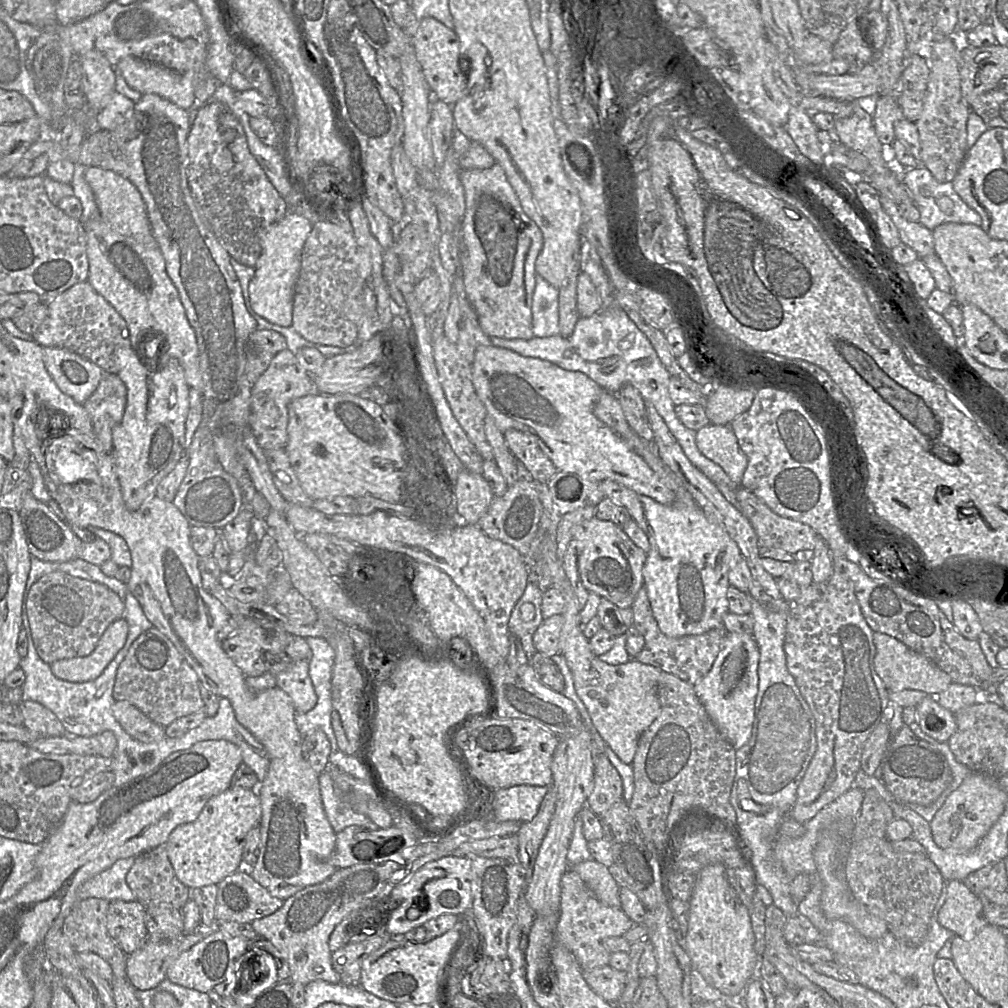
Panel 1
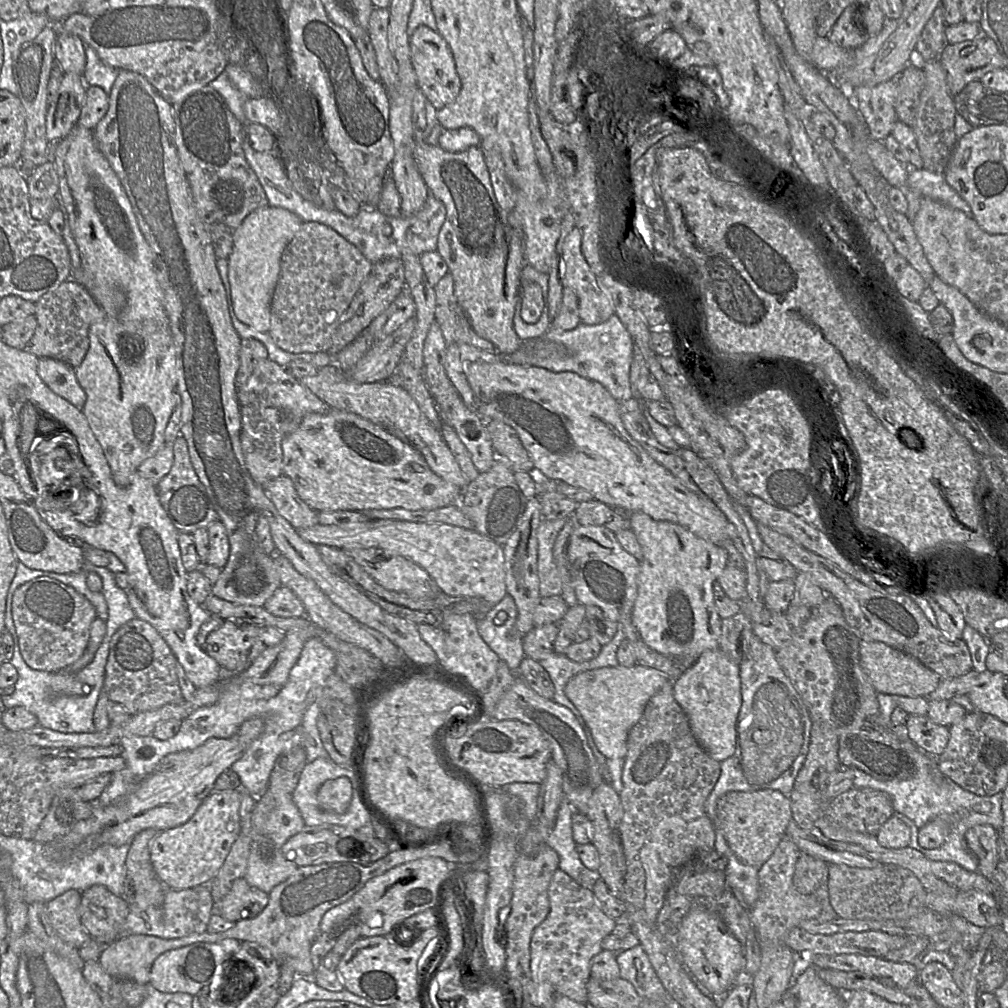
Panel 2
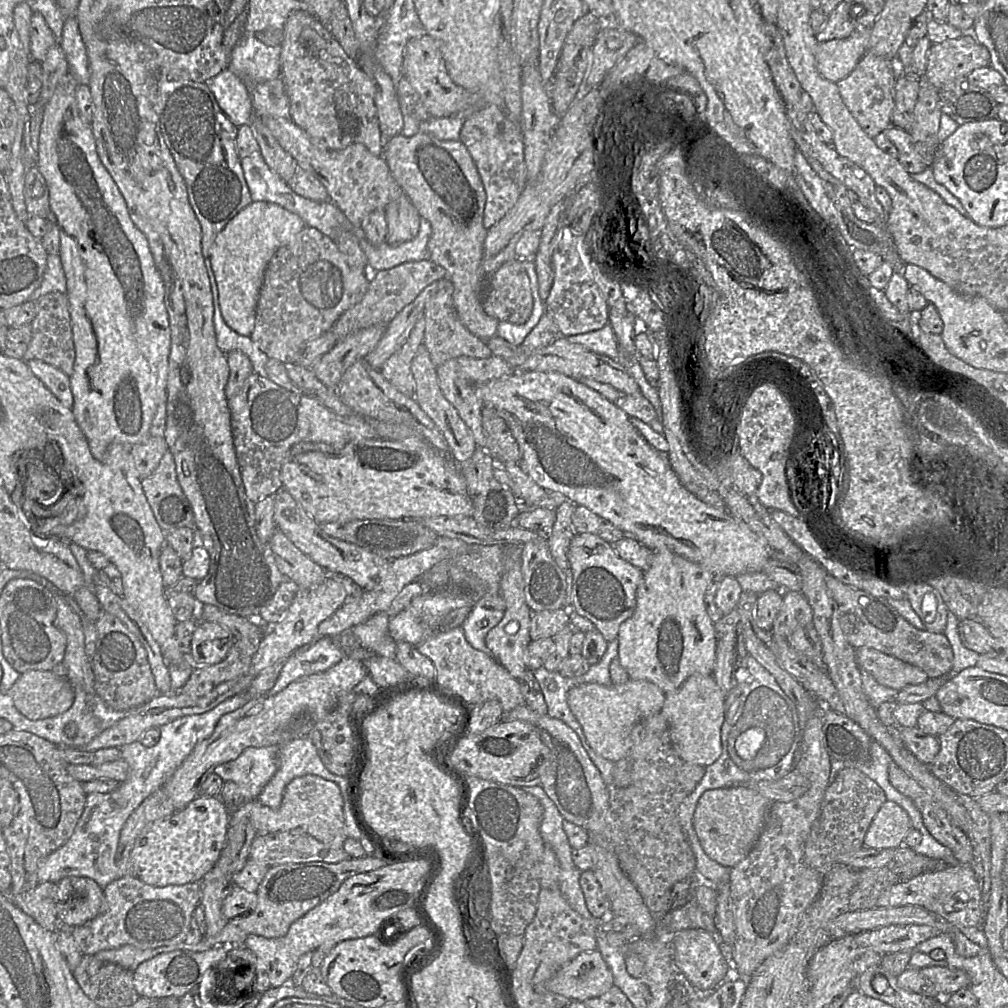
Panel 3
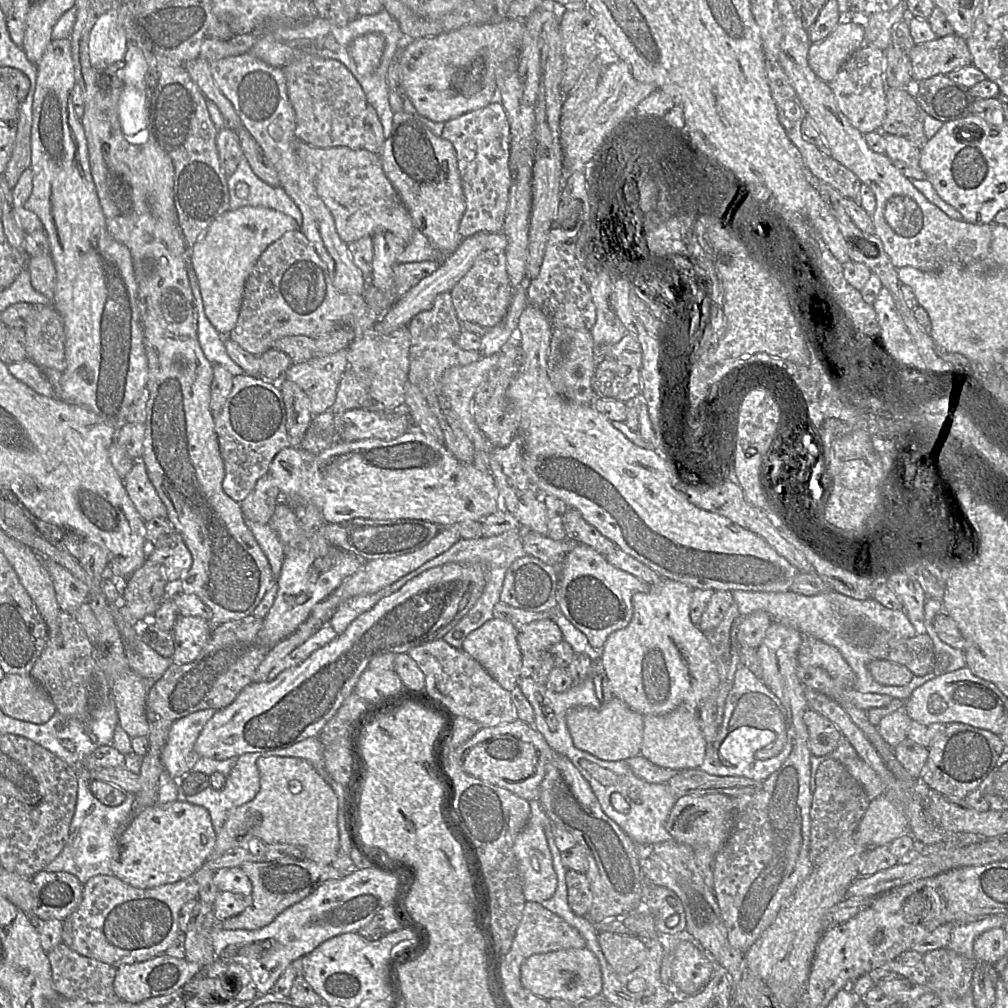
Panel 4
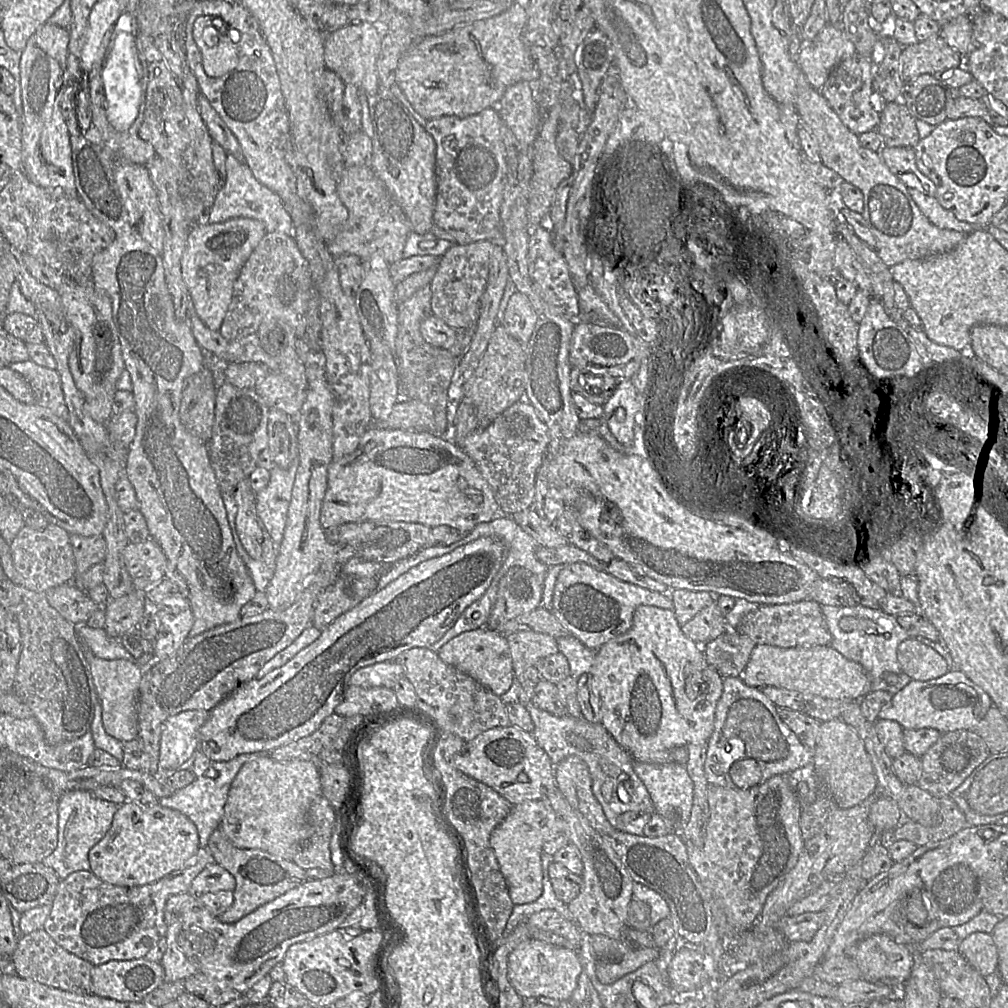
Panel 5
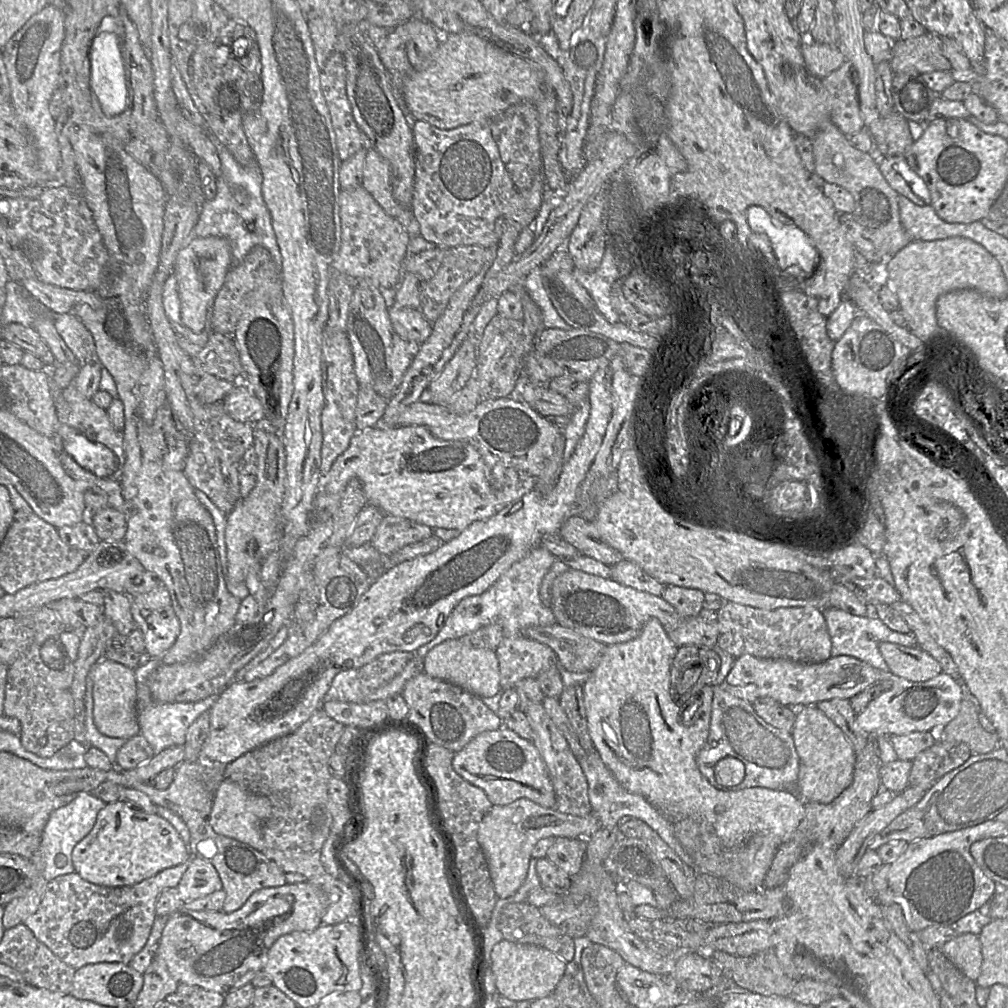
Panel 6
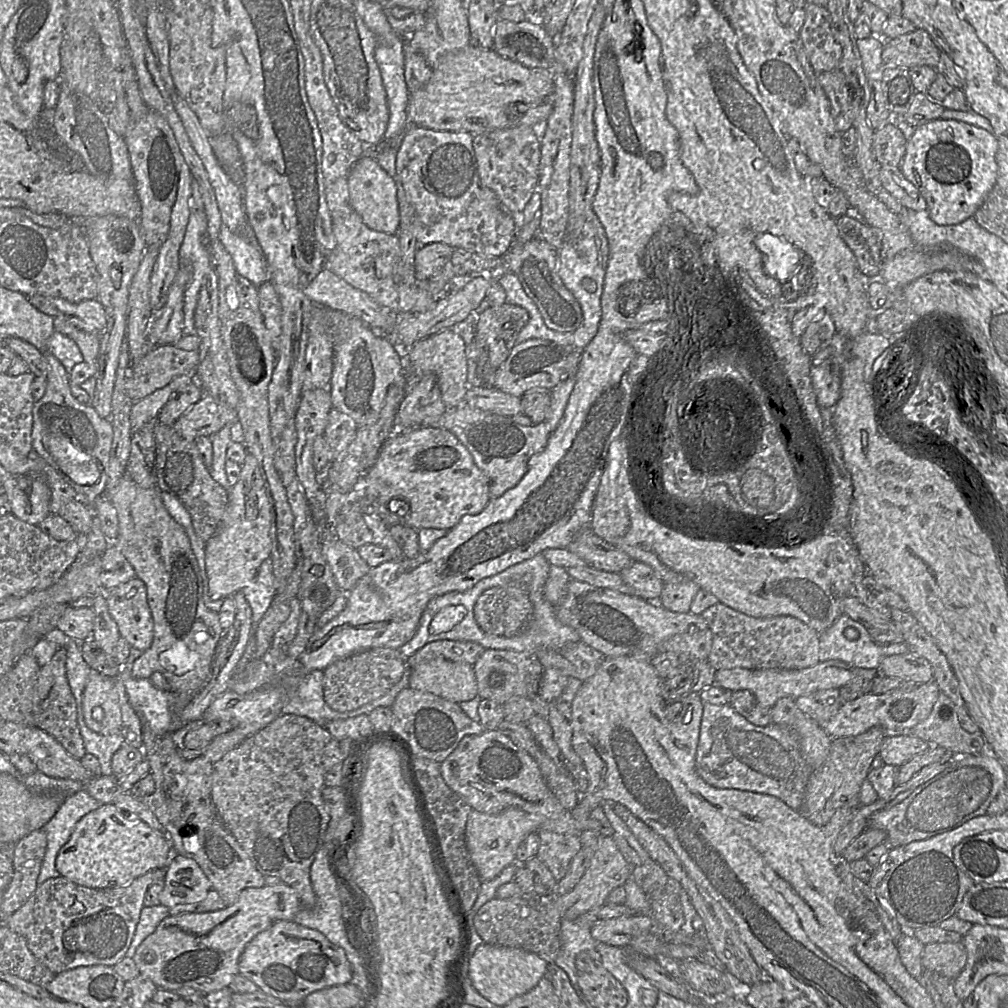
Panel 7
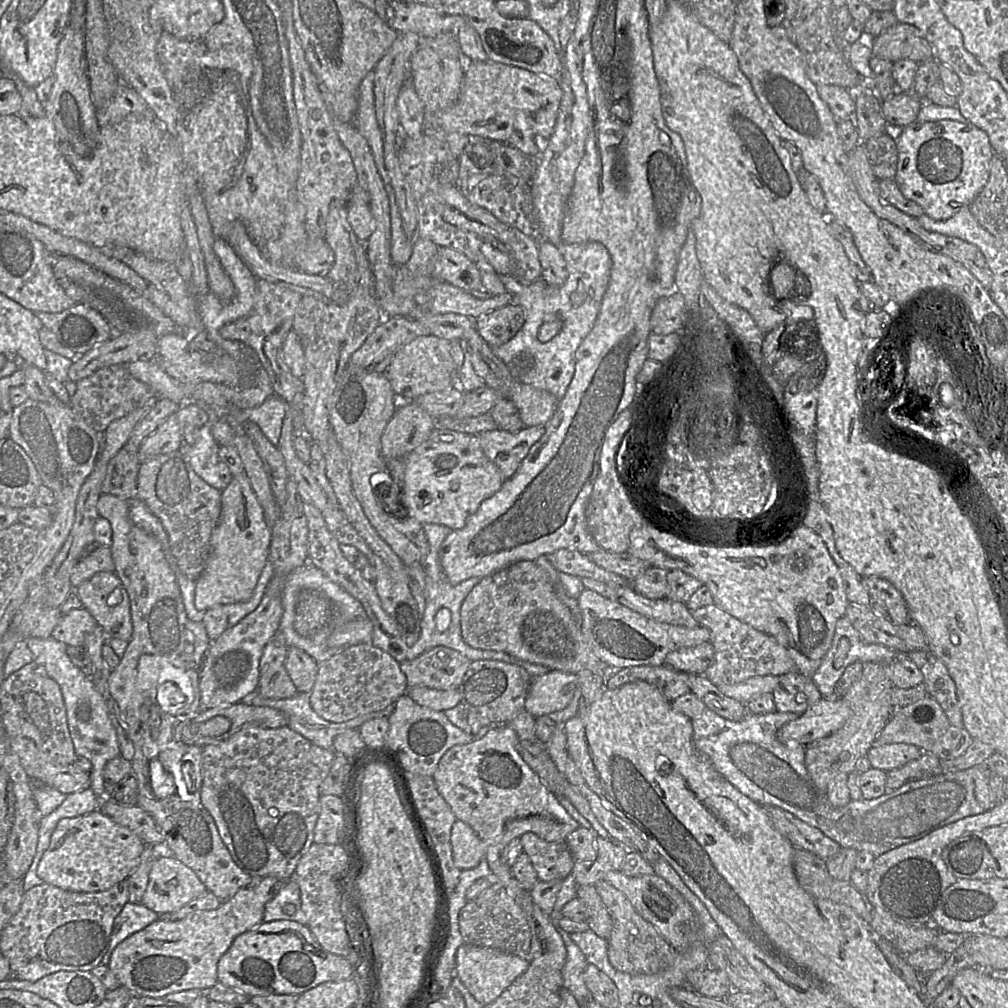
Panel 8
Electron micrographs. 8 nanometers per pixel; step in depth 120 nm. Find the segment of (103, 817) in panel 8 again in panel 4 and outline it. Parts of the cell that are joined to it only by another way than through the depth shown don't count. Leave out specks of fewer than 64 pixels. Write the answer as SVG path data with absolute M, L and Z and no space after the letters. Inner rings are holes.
M178 800L136 812L115 843L111 874L124 883L140 888L156 888L190 877L210 858L218 832L208 811Z

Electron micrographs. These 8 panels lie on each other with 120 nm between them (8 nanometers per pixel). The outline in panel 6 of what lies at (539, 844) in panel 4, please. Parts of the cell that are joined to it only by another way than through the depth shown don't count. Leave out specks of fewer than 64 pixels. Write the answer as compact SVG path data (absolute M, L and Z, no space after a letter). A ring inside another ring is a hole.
M520 798L508 805L492 806L483 817L478 829L478 842L485 854L491 880L498 898L514 895L523 885L536 843L547 837L589 839L600 827L598 817L592 812L587 816L561 813L556 808L545 808Z

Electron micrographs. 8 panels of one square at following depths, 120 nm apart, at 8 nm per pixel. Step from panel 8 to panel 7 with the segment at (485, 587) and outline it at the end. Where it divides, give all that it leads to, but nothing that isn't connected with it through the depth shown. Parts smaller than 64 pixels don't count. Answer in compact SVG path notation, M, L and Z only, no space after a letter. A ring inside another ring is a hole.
M514 579L504 586L486 589L478 597L473 614L479 627L487 634L513 637L524 632L534 619L534 607L528 592L528 579Z

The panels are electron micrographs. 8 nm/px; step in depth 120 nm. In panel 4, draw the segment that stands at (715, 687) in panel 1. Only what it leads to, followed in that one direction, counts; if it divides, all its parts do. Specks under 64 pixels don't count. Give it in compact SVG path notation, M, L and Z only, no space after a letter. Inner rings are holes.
M682 704L666 714L644 716L640 755L651 763L678 772L698 769L703 764L706 749L707 742L699 724L697 708Z

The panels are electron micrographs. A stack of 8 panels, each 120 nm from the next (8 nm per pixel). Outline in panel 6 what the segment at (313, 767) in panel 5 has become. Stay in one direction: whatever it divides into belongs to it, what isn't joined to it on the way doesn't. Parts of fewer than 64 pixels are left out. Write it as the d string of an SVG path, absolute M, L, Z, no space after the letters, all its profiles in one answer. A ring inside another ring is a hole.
M223 780L213 792L209 822L215 833L247 844L262 853L264 841L261 828L271 812L269 798L250 793L235 782Z

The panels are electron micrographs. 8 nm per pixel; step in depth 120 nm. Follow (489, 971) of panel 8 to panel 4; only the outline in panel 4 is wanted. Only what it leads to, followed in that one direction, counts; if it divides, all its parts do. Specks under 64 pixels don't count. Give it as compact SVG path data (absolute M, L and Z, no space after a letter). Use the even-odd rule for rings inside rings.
M587 948L534 954L521 965L520 979L523 987L536 996L547 1000L561 999L571 1004L597 996L602 991L602 974L599 962Z

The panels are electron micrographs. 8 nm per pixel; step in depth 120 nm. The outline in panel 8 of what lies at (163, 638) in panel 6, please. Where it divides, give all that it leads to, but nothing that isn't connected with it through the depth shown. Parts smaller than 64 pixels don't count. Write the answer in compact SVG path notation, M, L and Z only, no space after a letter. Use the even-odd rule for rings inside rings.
M99 572L74 588L73 592L108 638L130 640L133 633L130 600L115 573Z

